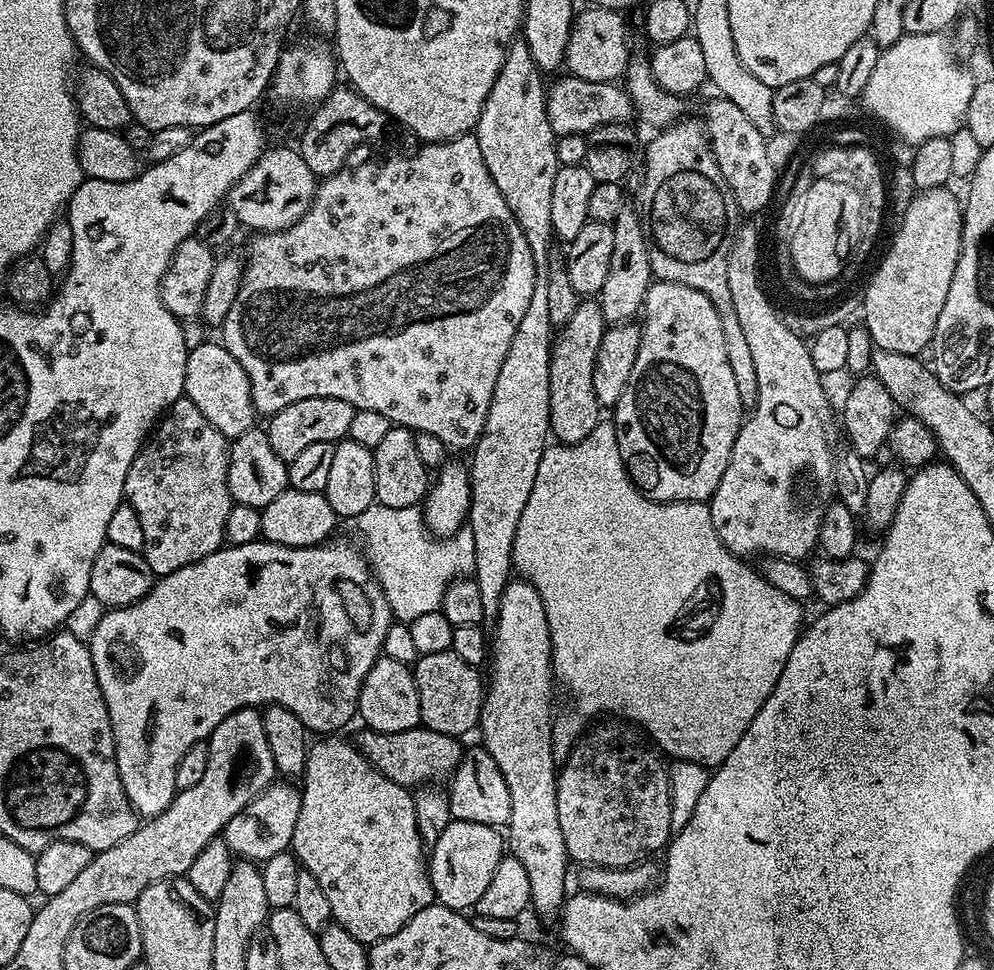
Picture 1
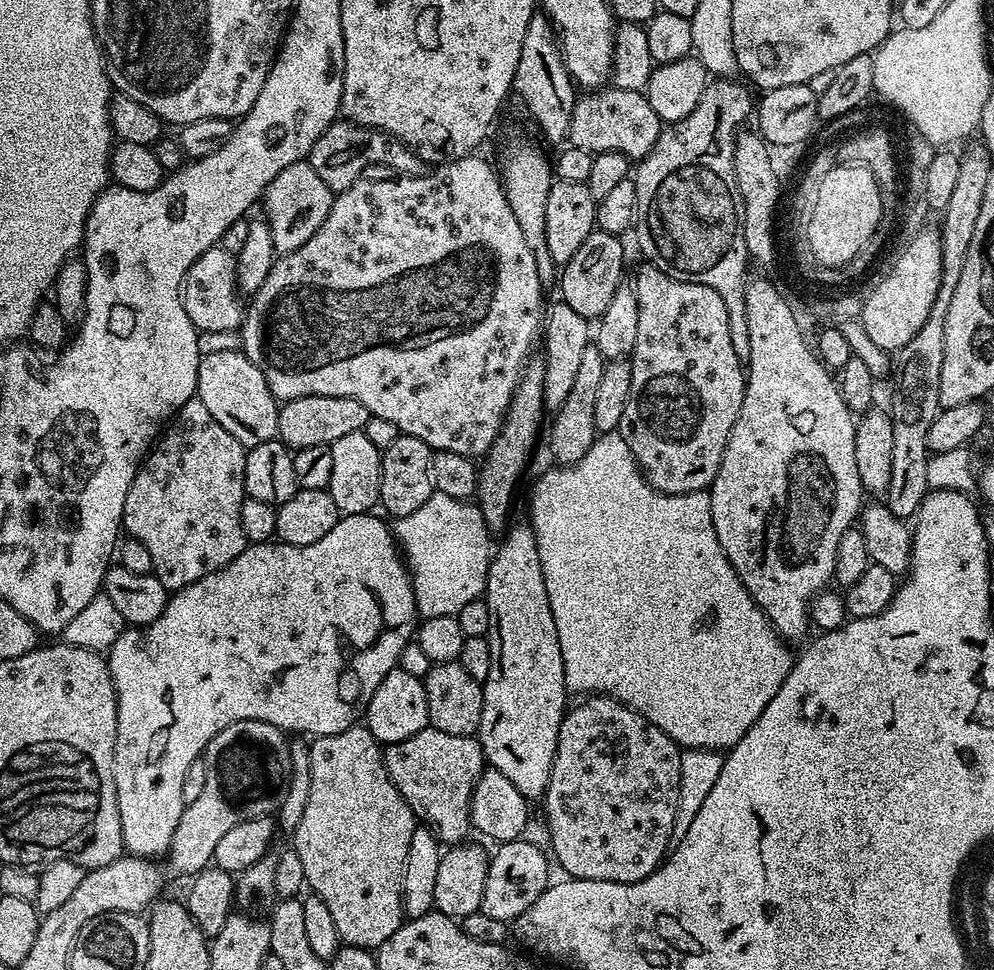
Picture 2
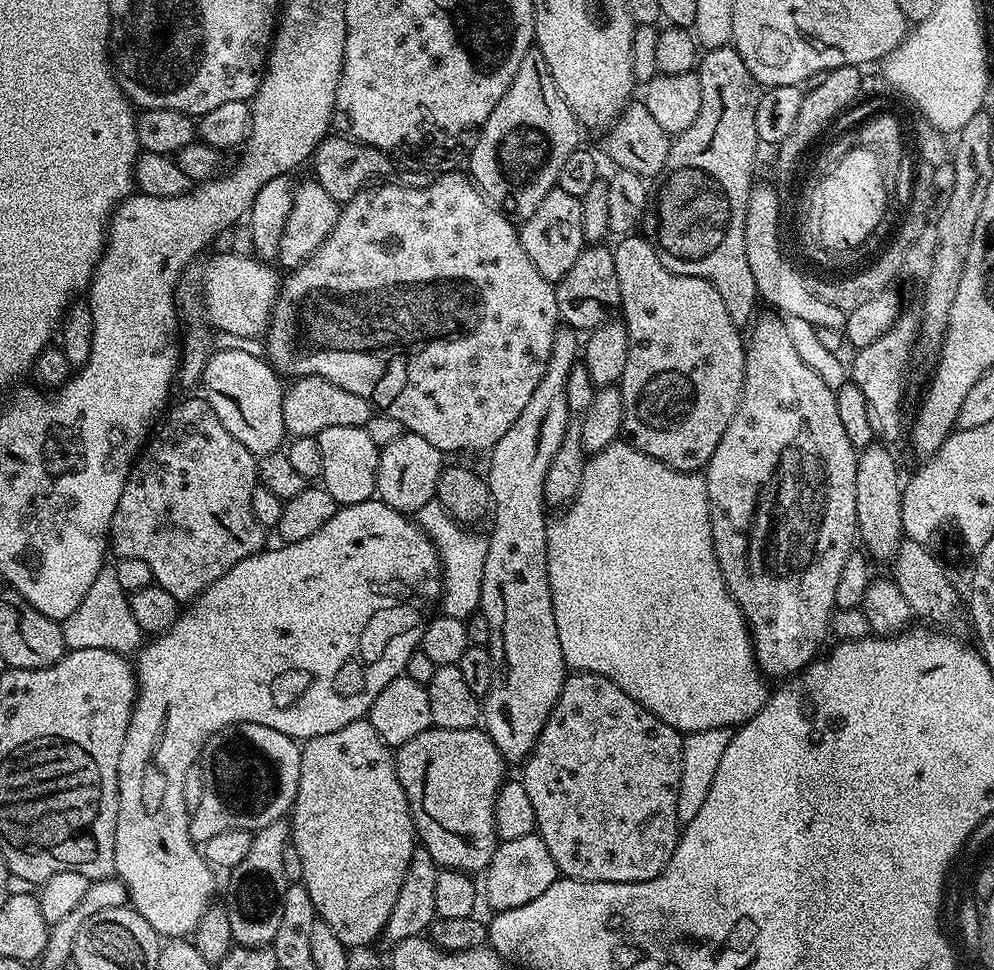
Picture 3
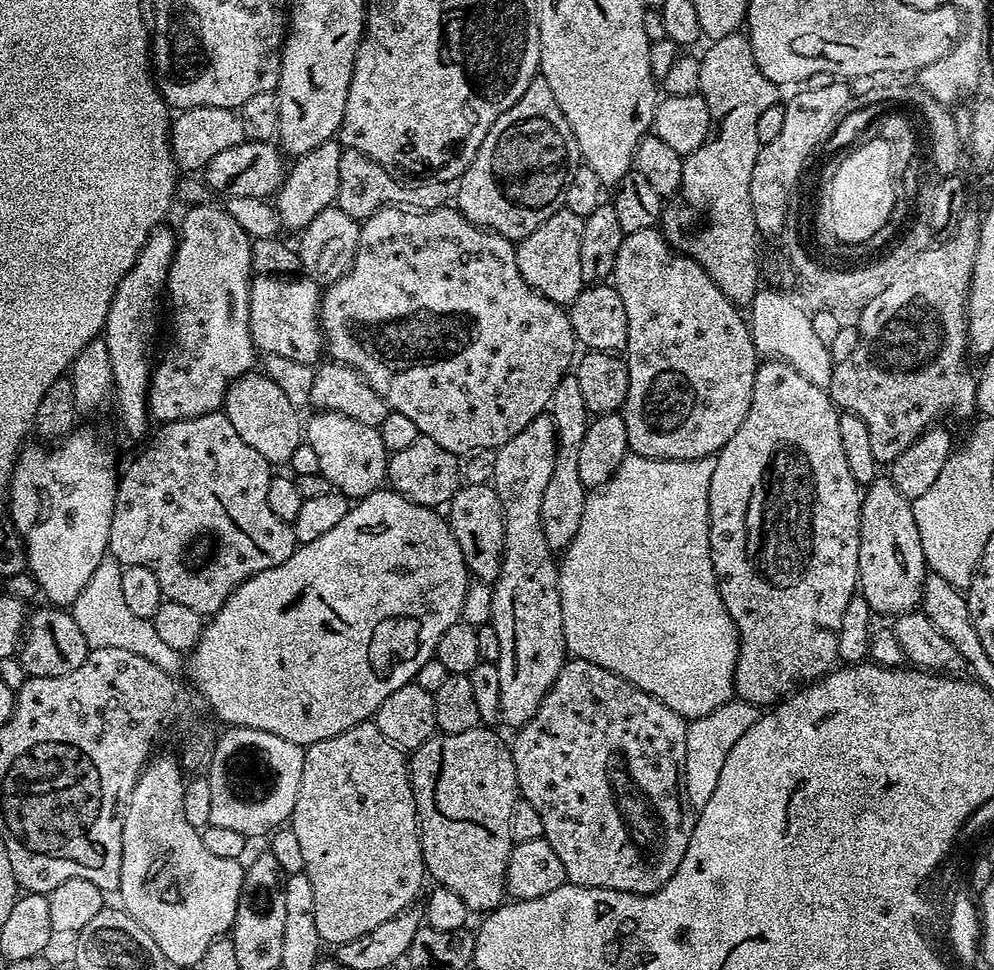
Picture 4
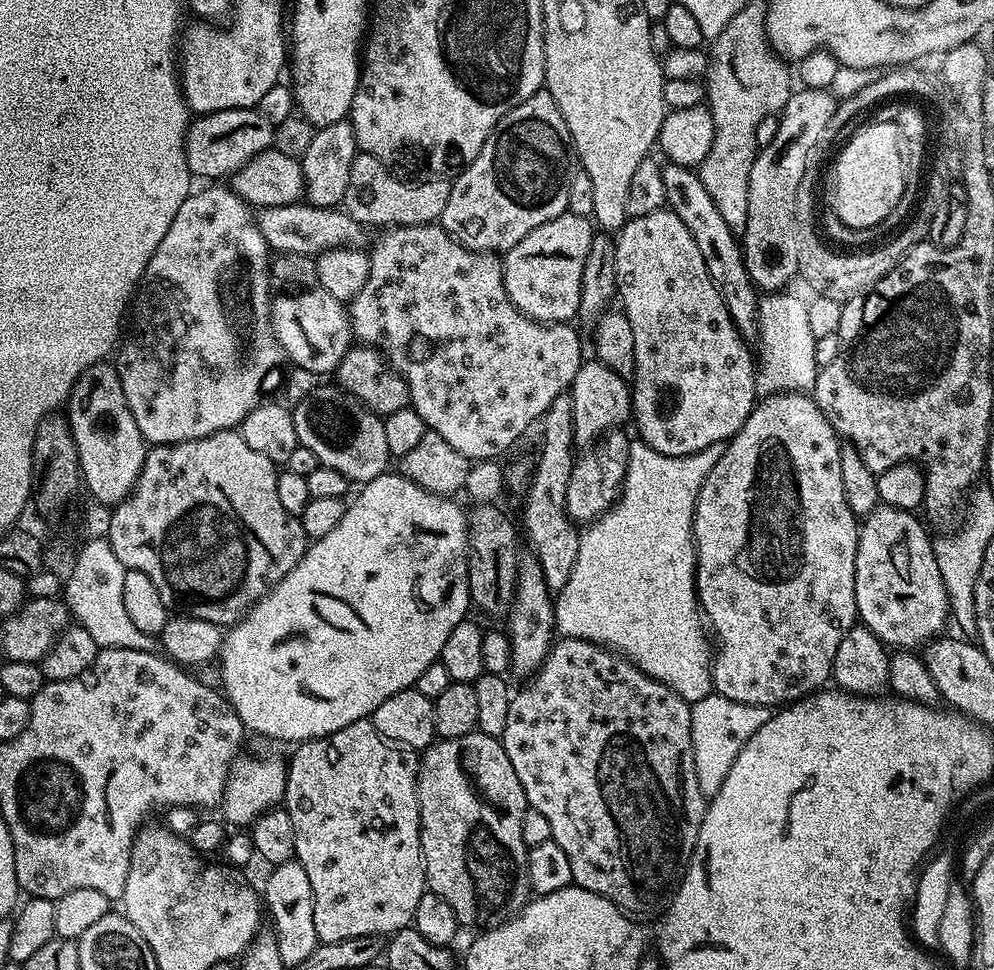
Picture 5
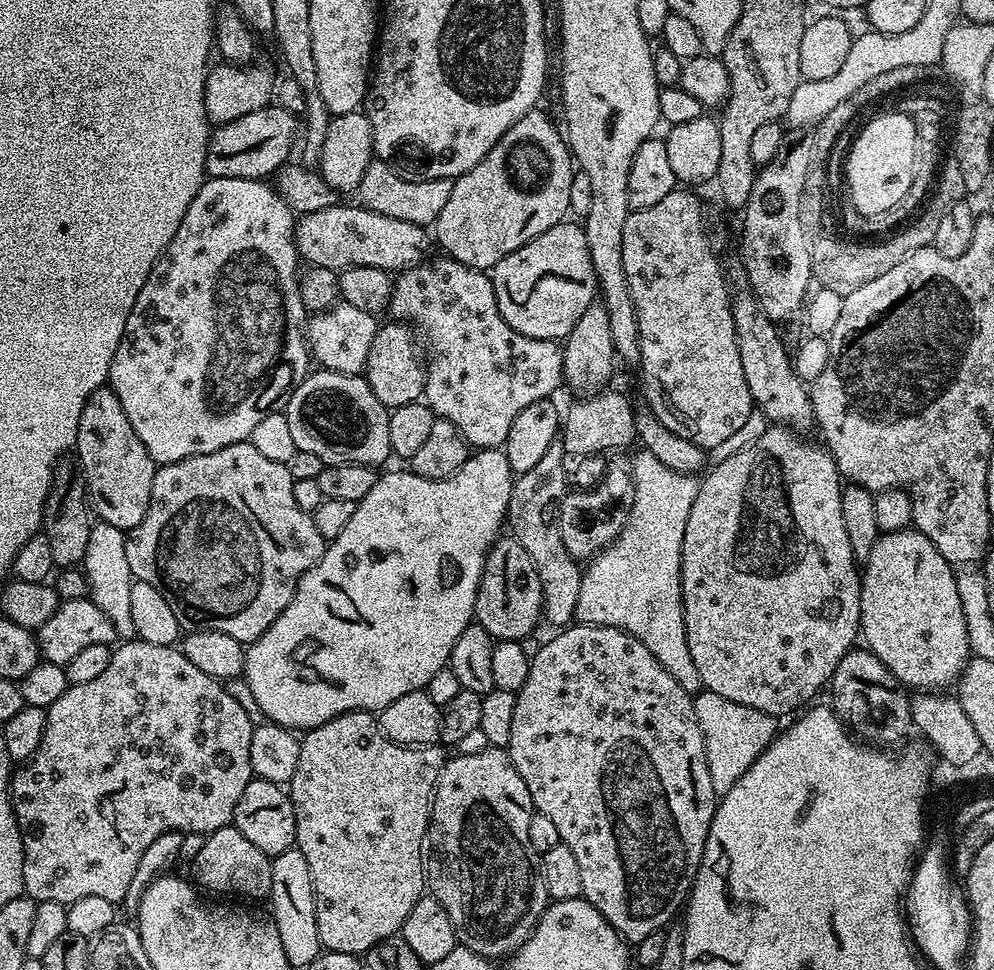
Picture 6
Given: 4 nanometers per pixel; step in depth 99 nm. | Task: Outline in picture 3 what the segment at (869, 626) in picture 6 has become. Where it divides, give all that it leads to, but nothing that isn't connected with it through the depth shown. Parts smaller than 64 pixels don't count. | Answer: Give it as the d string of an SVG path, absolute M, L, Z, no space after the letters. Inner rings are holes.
M873 442L869 448L859 451L854 478L854 506L856 507L858 540L861 545L864 543L863 551L873 561L888 559L891 561L899 553L900 543L905 539L902 524L904 489L902 479L900 480L900 468L896 465L891 450L883 446L888 447L883 443Z

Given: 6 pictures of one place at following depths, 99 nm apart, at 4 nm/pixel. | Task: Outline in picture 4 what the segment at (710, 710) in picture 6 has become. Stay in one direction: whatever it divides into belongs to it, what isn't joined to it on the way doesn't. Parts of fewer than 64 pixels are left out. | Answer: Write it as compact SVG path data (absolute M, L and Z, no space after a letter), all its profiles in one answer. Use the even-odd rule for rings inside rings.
M731 700L723 704L718 710L711 711L700 719L689 723L686 738L686 786L687 800L695 811L710 800L714 789L718 786L718 777L722 772L722 765L726 754L733 748L734 743L757 721L759 709L741 700Z

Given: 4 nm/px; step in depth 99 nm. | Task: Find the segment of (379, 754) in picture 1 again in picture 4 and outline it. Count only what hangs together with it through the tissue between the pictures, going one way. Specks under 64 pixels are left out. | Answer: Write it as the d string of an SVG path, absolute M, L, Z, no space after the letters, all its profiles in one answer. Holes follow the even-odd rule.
M481 726L474 730L462 730L462 734L437 734L429 738L426 742L422 742L422 746L418 746L415 752L411 753L408 760L408 775L412 778L412 793L414 794L414 802L416 803L416 818L420 822L420 849L422 850L422 858L424 866L429 877L436 879L435 883L442 888L454 890L454 894L458 894L458 898L462 898L462 902L466 902L469 913L487 914L493 908L499 908L506 900L506 885L504 875L506 874L506 866L508 859L512 853L513 838L510 834L510 814L514 814L514 802L518 799L518 789L516 786L516 771L514 770L514 758L512 757L512 749L507 743L500 741L500 736L488 726Z

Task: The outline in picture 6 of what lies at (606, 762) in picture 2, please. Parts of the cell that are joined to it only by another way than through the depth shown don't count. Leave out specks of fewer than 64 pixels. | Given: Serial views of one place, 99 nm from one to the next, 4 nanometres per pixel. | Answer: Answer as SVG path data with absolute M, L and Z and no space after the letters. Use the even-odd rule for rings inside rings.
M576 622L557 631L555 635L553 640L546 641L537 652L531 653L530 674L526 674L526 682L522 682L516 693L514 719L506 751L514 762L514 770L522 774L526 790L530 790L533 809L553 820L554 826L558 826L560 843L574 850L574 858L578 858L578 870L582 870L583 899L589 900L621 937L629 936L632 942L639 942L647 935L671 925L672 915L681 911L692 887L692 880L696 877L696 868L704 853L710 822L716 813L718 795L710 780L704 735L695 716L694 696L681 686L674 674L670 674L660 665L658 658L654 658L654 654L646 650L642 641L623 632L621 628Z

